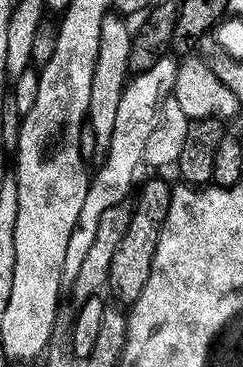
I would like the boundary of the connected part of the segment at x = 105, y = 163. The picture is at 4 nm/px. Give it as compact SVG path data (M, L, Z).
M163 54L147 70L136 73L126 83L123 98L119 98L119 110L115 113L115 126L111 130L111 142L104 156L100 157L97 173L92 173L87 198L83 198L83 207L79 209L79 218L75 222L75 230L71 230L71 238L67 238L67 258L63 258L61 279L71 282L79 274L79 266L83 266L83 257L87 254L91 242L95 242L95 230L99 230L99 218L103 218L111 206L122 203L125 195L134 187L133 175L137 167L142 167L147 138L154 129L159 118L160 106L165 96L173 91L178 61L172 60L169 54Z

